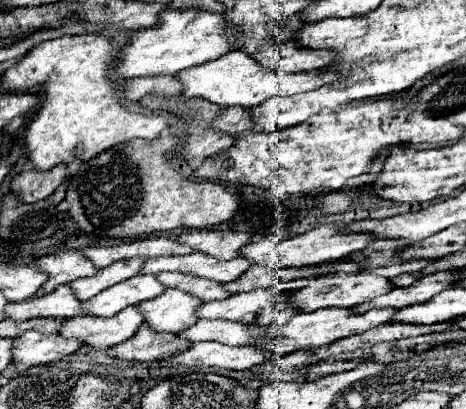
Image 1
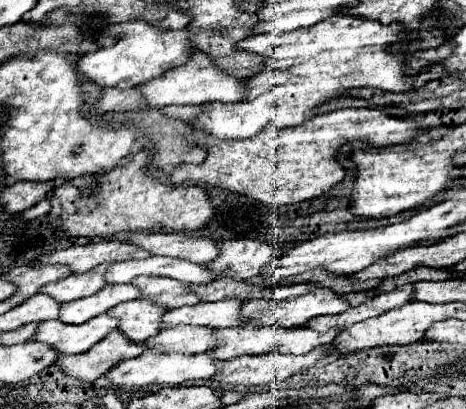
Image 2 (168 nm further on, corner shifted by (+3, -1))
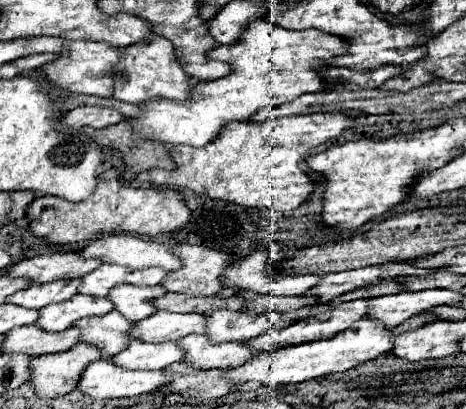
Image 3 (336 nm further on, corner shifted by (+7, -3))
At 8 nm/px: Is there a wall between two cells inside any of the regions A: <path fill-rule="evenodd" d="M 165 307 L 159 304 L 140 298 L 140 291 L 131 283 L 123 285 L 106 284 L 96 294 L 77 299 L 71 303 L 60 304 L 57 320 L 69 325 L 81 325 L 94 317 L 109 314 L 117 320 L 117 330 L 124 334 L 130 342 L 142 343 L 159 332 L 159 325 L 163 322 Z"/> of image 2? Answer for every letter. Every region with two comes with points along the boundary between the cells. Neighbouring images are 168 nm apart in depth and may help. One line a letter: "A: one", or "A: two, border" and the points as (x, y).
A: two, border (139, 298), (120, 302), (107, 313)

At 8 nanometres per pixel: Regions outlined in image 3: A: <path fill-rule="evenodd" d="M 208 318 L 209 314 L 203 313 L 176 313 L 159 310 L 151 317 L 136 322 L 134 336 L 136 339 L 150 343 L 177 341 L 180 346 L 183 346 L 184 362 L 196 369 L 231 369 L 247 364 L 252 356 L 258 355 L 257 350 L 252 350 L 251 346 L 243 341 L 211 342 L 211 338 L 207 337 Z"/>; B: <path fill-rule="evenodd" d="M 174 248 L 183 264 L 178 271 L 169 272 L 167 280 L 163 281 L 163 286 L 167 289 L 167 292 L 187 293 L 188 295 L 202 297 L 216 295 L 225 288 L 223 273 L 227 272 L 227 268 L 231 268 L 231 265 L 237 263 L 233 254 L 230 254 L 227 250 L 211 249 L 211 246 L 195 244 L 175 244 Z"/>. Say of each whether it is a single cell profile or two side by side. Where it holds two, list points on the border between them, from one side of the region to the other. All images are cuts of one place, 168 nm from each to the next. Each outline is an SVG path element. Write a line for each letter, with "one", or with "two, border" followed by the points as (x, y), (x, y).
A: two, border (206, 334), (191, 332), (176, 340)
B: one

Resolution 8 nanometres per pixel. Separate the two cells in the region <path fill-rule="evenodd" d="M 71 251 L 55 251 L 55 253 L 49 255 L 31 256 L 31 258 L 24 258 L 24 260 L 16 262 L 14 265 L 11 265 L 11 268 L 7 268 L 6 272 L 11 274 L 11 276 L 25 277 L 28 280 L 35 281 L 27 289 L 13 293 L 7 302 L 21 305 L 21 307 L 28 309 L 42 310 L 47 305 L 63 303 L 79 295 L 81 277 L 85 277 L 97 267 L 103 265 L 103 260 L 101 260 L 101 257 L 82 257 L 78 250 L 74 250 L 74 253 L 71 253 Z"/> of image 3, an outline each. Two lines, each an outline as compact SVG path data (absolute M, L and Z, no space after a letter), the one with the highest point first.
M78 250L51 253L49 255L31 256L16 262L7 268L7 274L20 276L35 281L35 283L49 283L63 279L75 279L85 277L100 265L103 265L101 257L82 257Z
M82 278L63 279L50 281L49 283L35 283L13 293L8 298L8 303L21 305L28 309L42 310L43 307L55 303L63 303L72 297L79 295L79 287Z

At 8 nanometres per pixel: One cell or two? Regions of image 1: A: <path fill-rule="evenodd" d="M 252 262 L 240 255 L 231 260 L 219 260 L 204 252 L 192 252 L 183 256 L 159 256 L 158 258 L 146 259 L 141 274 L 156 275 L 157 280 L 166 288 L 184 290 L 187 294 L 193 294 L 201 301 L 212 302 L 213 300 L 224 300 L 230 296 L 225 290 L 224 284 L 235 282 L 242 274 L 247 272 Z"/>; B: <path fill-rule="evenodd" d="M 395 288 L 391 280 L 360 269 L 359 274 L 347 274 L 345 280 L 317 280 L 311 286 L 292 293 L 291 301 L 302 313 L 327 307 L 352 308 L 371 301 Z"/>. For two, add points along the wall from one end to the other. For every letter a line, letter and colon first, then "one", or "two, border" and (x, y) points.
A: two, border (156, 275), (165, 270), (179, 271), (207, 277), (214, 281), (219, 281), (223, 285)
B: one

